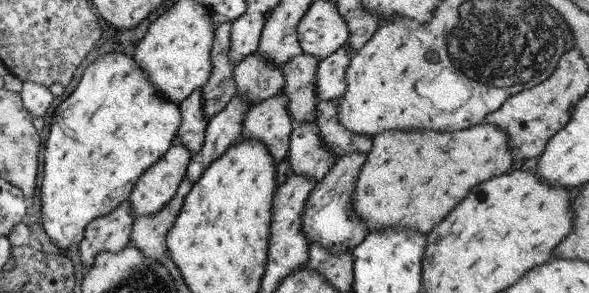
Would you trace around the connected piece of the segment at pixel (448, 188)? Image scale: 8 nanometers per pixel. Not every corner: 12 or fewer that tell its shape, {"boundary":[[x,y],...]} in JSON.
{"boundary":[[509,136],[371,138],[349,205],[365,227],[430,232],[513,164]]}

